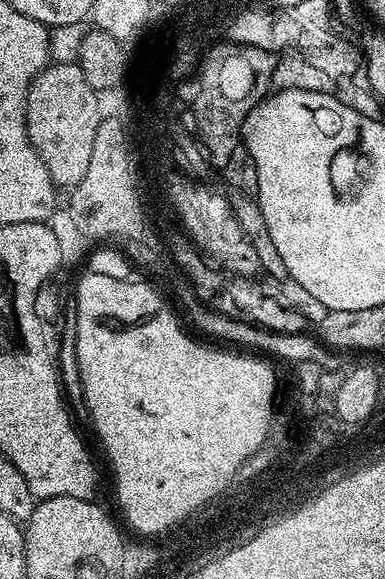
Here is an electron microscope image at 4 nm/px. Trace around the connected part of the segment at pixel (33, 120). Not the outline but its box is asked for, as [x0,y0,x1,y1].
[27,63,101,190]

